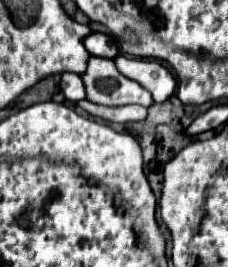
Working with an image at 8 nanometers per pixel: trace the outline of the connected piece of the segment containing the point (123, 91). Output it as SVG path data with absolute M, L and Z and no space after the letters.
M91 56L89 72L81 76L87 88L87 98L101 106L127 106L139 104L149 108L153 96L139 84L123 76L113 60L101 60Z

